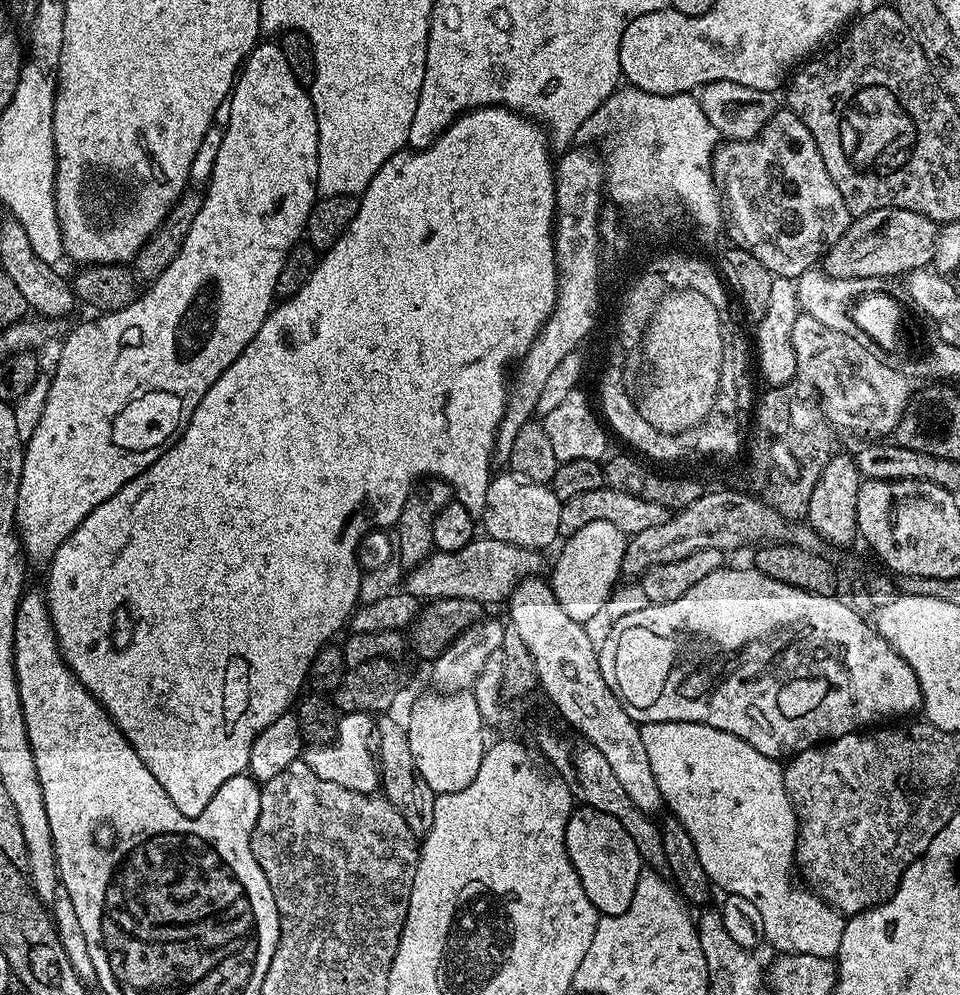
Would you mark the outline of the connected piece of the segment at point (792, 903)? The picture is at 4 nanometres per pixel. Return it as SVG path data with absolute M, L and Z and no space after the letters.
M654 722L653 724L640 725L642 742L646 746L646 754L650 758L650 770L654 770L654 778L660 784L664 794L664 804L669 808L671 815L678 819L685 827L693 839L694 846L697 848L698 858L701 859L702 866L705 867L706 874L711 883L721 888L721 893L738 898L750 898L754 906L760 911L762 917L762 930L764 940L772 948L777 948L777 953L797 952L798 954L814 954L814 958L835 957L838 946L842 943L842 930L844 929L845 917L837 912L832 905L820 899L815 892L805 890L803 887L795 888L792 885L792 872L794 876L794 865L796 863L796 841L798 839L798 821L796 811L786 794L784 785L784 769L779 759L762 754L750 746L742 738L734 734L726 734L726 730L718 730L714 726L706 726L698 722Z

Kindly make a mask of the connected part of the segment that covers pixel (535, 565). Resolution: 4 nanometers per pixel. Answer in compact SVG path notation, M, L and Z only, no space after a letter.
M474 538L467 546L457 552L433 551L427 560L416 565L407 573L403 581L403 591L425 601L442 598L462 598L477 600L481 606L507 601L517 584L525 578L537 575L540 568L539 551L519 548L501 540Z

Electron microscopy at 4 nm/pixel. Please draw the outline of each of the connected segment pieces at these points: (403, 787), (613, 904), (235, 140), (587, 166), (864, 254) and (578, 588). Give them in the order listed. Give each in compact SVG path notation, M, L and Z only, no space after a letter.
M384 714L375 721L374 724L374 751L378 761L378 767L382 773L382 795L385 800L389 800L406 818L406 826L418 838L424 837L430 830L434 822L434 802L438 793L430 790L426 782L418 774L414 766L414 754L410 754L410 742L405 725L396 720L391 720L391 715Z
M577 807L564 828L564 845L582 882L582 890L586 890L586 898L590 898L597 913L600 916L621 916L634 898L642 874L642 861L636 853L634 838L626 834L622 822L593 808Z
M257 43L252 49L248 59L244 61L237 77L235 85L230 93L230 99L226 104L228 112L228 125L223 125L218 154L212 163L212 173L206 181L203 189L202 210L190 224L190 234L186 234L186 242L182 242L182 250L166 270L154 281L147 285L148 292L144 291L130 305L117 312L106 312L97 315L97 320L88 320L80 324L72 333L63 337L59 345L60 357L56 360L56 373L51 373L48 381L48 397L46 398L46 410L42 412L42 418L34 430L34 434L26 442L24 450L24 465L20 475L20 489L16 499L16 531L22 545L25 557L32 560L51 561L56 548L69 534L77 528L84 519L90 515L102 502L106 502L122 486L126 486L128 480L141 476L152 463L158 459L163 452L167 452L177 440L180 433L190 422L190 418L196 413L198 402L214 386L217 378L233 364L241 354L250 346L254 334L262 330L262 322L266 322L268 313L274 307L277 299L276 283L278 274L282 274L282 266L288 257L288 251L305 235L310 218L310 210L316 205L318 199L318 122L314 114L314 106L309 89L290 70L290 62L286 62L286 54L280 48L279 43L264 44Z
M573 147L565 151L564 156L555 161L556 173L556 219L554 221L554 239L556 241L556 305L548 316L548 321L540 328L540 333L530 346L530 350L519 361L520 373L514 376L510 384L508 401L496 431L494 456L497 461L507 461L510 449L514 447L514 437L522 425L533 419L538 406L538 394L542 394L542 386L550 379L550 373L557 368L558 362L566 358L566 354L577 351L580 343L592 332L596 324L596 311L600 308L600 196L605 191L605 173L599 159L595 160L588 152Z
M879 208L873 212L867 212L864 216L857 216L842 234L842 238L838 238L838 242L833 244L822 257L822 269L828 276L834 279L856 279L856 278L888 278L888 276L900 276L918 270L919 268L928 268L932 263L934 256L934 246L936 245L936 234L938 231L937 221L926 218L922 214L918 214L914 210L902 210L901 208Z
M604 521L590 522L563 541L564 549L560 552L560 561L552 568L550 583L552 593L570 618L589 622L600 611L605 611L608 599L622 576L620 567L625 543L624 532L613 523Z

